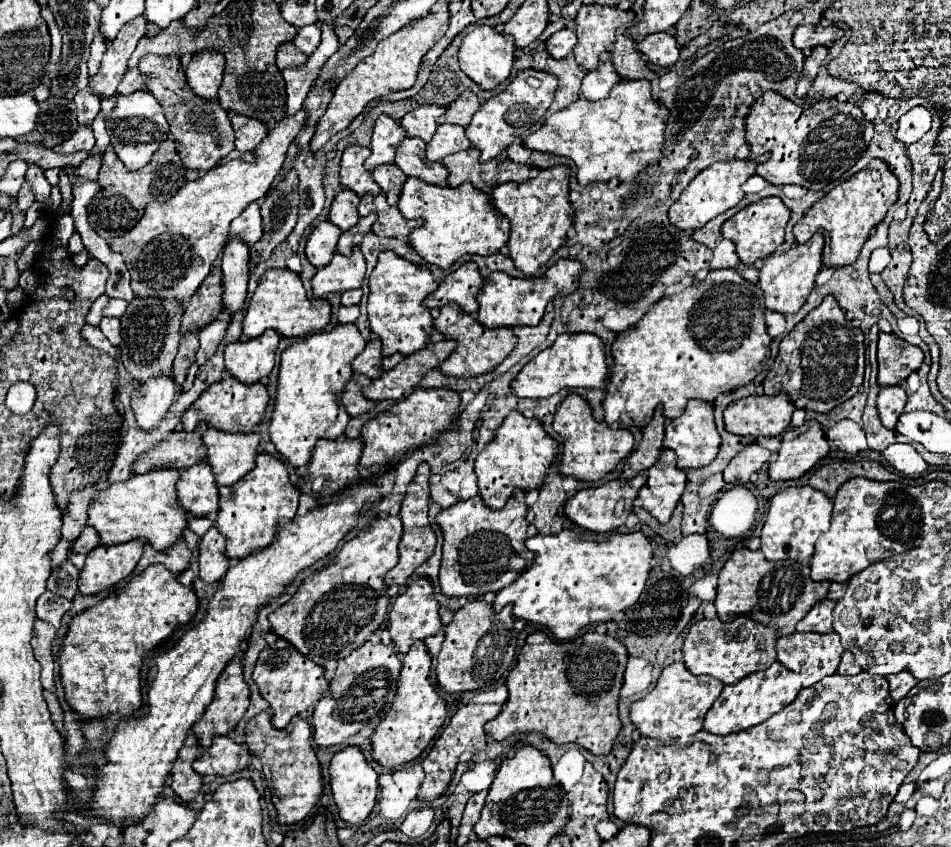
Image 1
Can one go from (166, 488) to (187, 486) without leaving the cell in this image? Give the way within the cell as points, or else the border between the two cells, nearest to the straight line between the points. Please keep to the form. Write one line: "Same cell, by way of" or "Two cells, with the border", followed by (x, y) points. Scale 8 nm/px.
Two cells, with the border (180, 471), (180, 479), (176, 484), (176, 496), (177, 499), (179, 499), (179, 505), (181, 507), (184, 507), (184, 510), (187, 511), (189, 515)

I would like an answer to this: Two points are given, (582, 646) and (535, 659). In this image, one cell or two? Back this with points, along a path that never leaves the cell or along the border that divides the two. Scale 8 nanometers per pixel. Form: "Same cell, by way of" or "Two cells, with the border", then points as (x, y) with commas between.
Same cell, by way of (536, 649)

